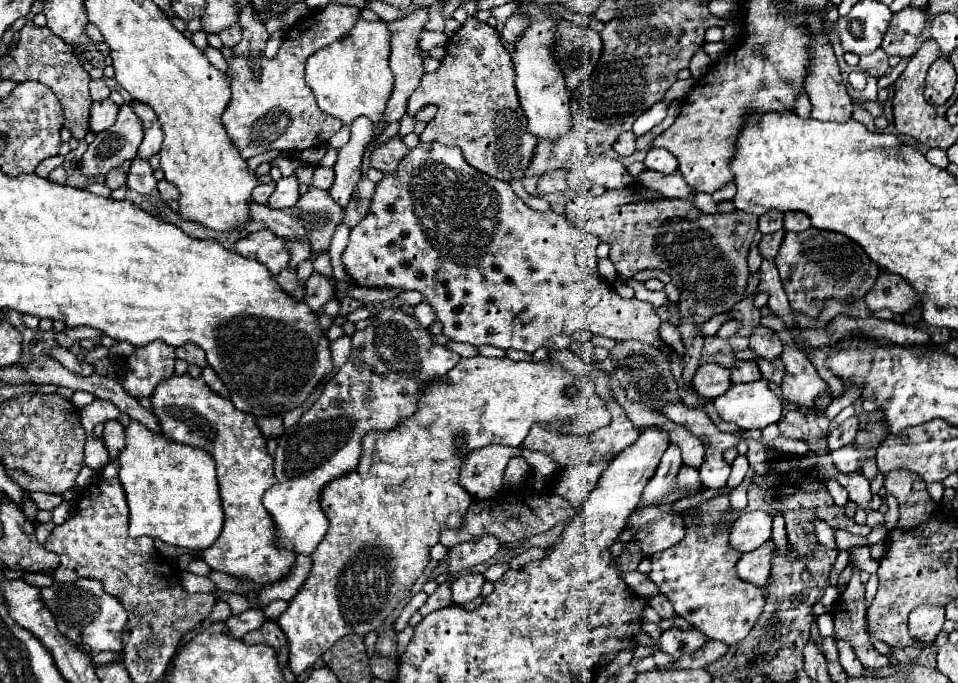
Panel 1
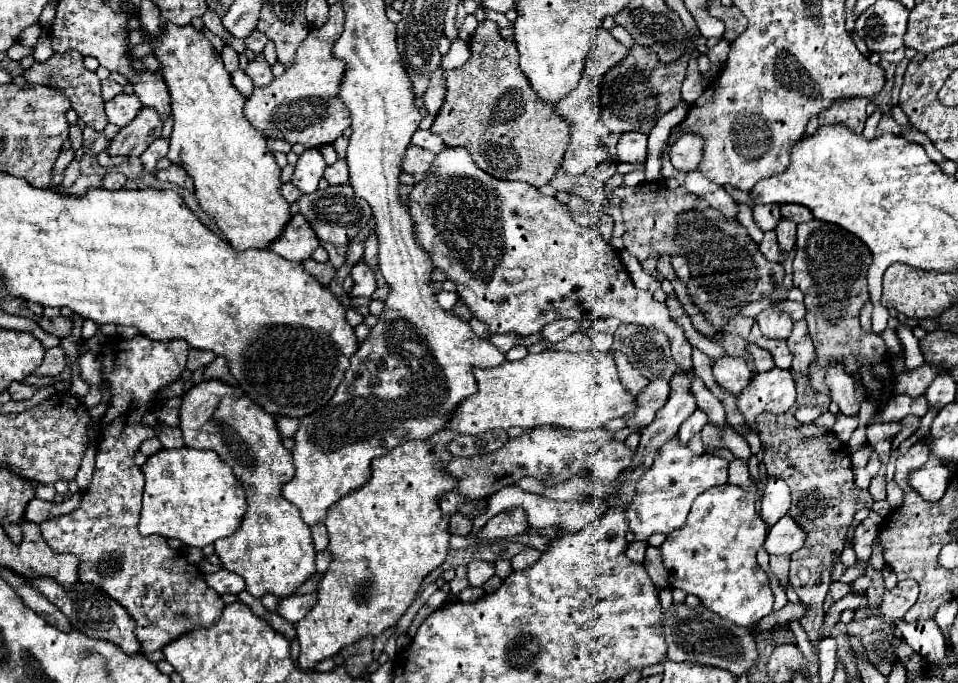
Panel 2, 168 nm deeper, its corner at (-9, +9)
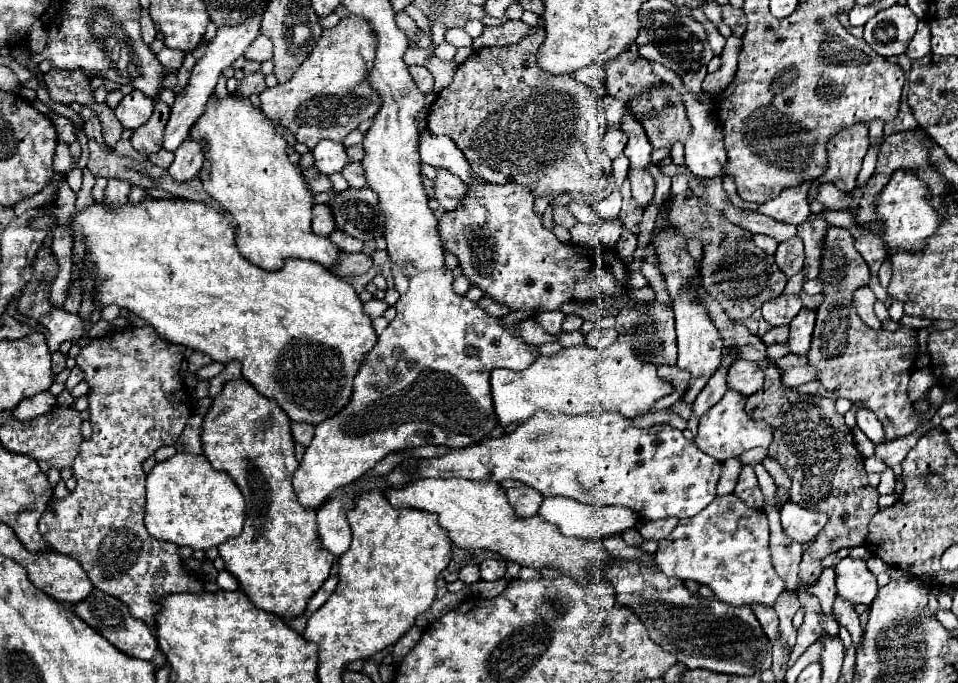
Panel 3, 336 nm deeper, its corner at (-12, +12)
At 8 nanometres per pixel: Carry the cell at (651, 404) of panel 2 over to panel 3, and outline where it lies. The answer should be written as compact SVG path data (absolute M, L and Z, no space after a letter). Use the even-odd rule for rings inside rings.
M659 368L657 372L659 372L659 378L667 380L673 386L673 390L677 390L679 394L685 390L687 380L689 380L689 374L687 372L681 372L677 368Z

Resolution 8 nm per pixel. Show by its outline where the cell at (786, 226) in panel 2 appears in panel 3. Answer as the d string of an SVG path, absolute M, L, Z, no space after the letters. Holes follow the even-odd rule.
M793 236L785 242L781 242L775 252L775 262L787 276L797 274L803 268L803 260L805 260L803 242L799 236Z

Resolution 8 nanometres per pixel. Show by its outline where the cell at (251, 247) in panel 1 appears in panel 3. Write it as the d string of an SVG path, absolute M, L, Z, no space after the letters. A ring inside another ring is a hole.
M315 204L313 206L313 232L317 236L329 236L333 232L333 216L329 212L329 206L327 204Z

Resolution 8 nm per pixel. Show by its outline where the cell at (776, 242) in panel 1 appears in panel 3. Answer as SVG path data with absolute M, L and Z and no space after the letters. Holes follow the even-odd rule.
M757 234L757 236L753 236L753 242L761 248L761 250L765 250L767 254L775 254L775 250L777 250L777 240L773 240L773 238L769 238L769 236L763 236L763 234Z

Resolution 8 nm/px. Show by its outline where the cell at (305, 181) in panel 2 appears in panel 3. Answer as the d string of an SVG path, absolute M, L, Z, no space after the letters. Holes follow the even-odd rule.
M321 140L311 150L311 154L315 158L315 168L319 170L319 174L327 174L327 176L333 172L341 172L341 168L349 162L345 154L345 146L331 140Z

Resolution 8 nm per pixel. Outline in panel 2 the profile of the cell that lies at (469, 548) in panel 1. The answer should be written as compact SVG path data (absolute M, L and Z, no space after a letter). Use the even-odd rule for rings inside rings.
M508 509L504 513L498 513L496 517L492 517L482 531L478 533L480 539L492 543L496 539L502 537L510 537L510 535L518 535L524 533L528 529L528 521L526 521L526 513L522 509Z

